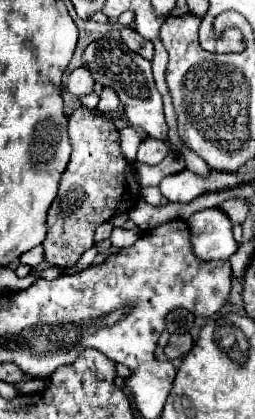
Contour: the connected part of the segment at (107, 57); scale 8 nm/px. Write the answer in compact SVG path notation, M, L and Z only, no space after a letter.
M110 30L100 40L92 42L84 52L84 64L90 68L96 82L110 86L110 88L114 88L114 92L118 92L122 104L126 106L128 122L134 128L140 128L146 136L156 138L156 140L166 138L168 126L166 126L164 112L162 112L162 96L156 90L150 60L138 56L136 52L130 52L130 48L126 48L126 44L122 44L118 30Z

